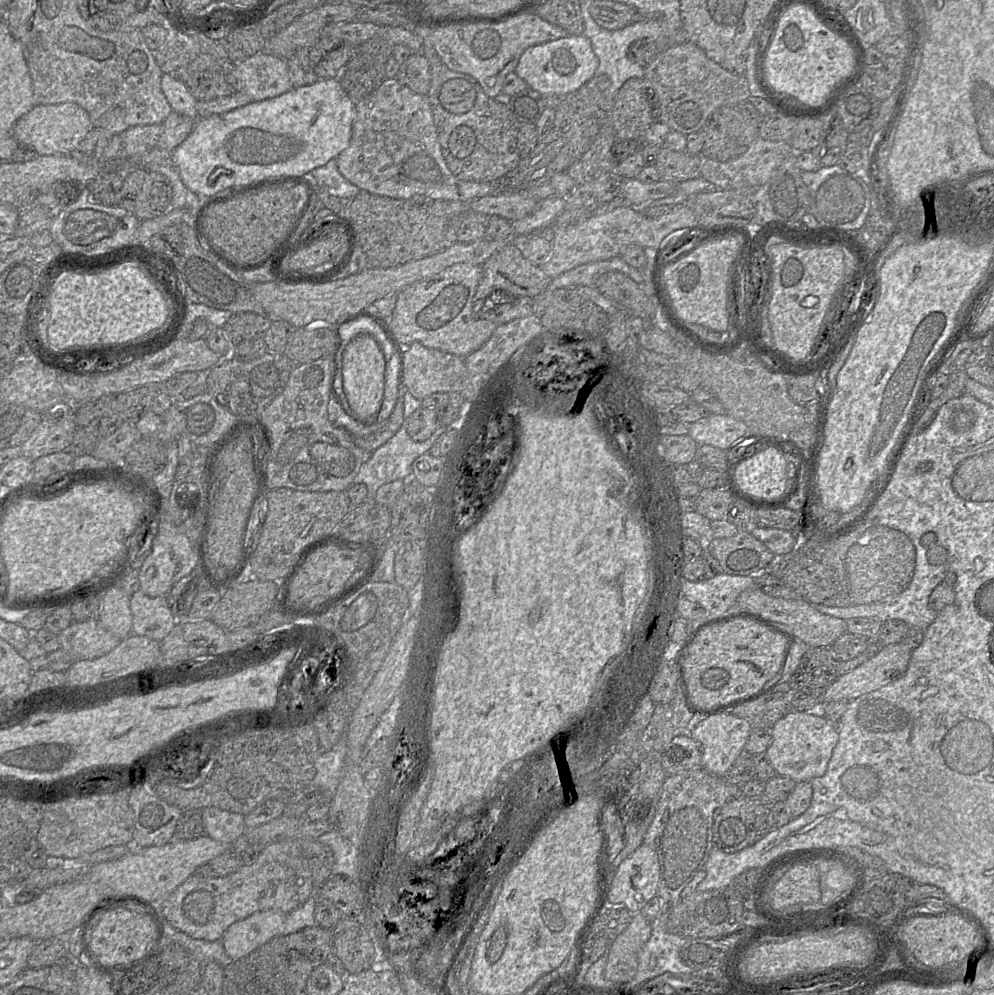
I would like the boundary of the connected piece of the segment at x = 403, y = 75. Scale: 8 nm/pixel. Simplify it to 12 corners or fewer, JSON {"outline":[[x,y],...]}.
{"outline":[[412,53],[396,79],[413,92],[427,95],[428,59]]}

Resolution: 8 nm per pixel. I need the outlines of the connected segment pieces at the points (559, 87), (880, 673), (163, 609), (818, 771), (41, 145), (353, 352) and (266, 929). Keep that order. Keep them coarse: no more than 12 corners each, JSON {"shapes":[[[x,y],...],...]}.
{"shapes":[[[568,35],[527,48],[515,73],[564,97],[598,67],[591,41]],[[901,642],[826,687],[824,704],[852,701],[899,679]],[[166,596],[130,597],[131,634],[164,639],[177,622]],[[791,710],[764,756],[800,782],[825,774],[839,740],[820,711]],[[76,103],[37,104],[15,123],[37,156],[75,152],[93,128]],[[360,334],[343,352],[351,417],[373,423],[381,408],[386,359]],[[269,909],[234,922],[221,938],[239,960],[281,935],[286,915]]]}

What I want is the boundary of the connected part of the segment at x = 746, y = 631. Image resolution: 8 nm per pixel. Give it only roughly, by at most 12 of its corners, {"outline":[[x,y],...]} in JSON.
{"outline":[[736,618],[703,629],[681,661],[692,706],[757,693],[781,634]]}

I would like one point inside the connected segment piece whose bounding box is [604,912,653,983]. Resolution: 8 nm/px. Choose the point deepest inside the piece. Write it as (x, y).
(622, 964)

